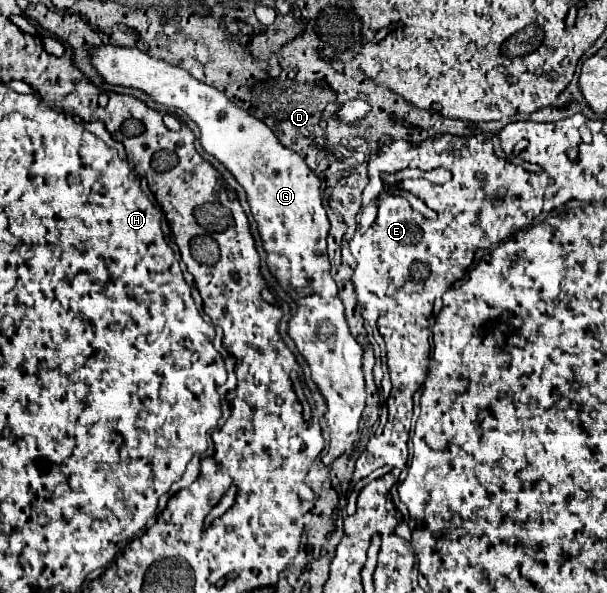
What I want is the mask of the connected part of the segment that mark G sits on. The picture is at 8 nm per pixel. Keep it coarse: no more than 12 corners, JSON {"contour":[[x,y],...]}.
{"contour":[[120,46],[108,84],[200,126],[244,186],[288,334],[328,404],[330,464],[367,395],[326,254],[318,176],[224,92]]}

